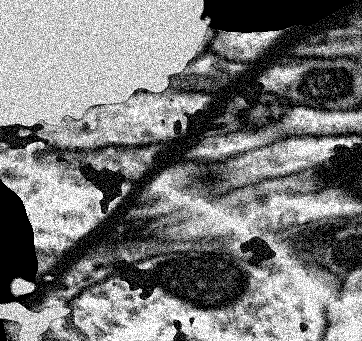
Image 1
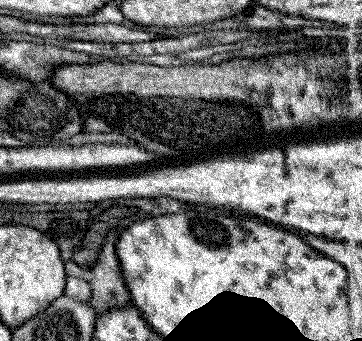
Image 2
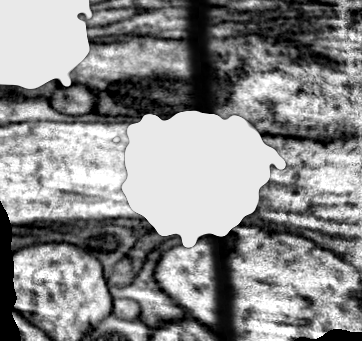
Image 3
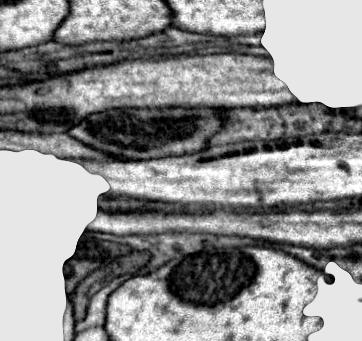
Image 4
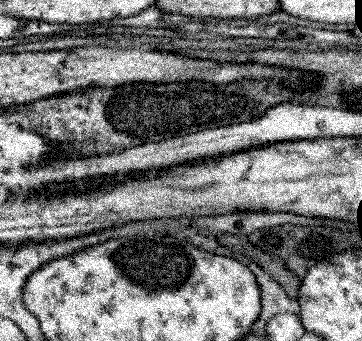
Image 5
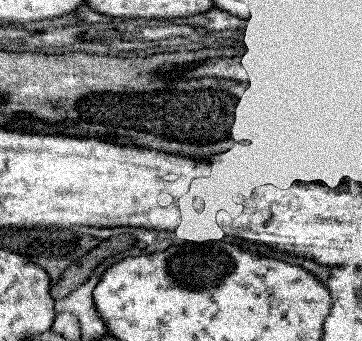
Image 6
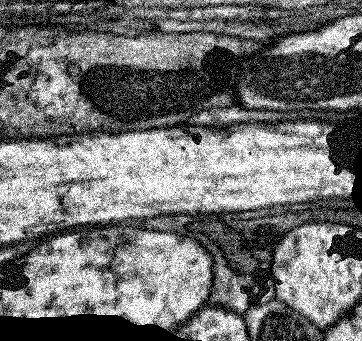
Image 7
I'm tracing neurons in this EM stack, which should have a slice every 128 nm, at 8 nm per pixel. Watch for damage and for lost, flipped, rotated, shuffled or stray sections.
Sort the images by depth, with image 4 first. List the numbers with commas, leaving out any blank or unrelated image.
4, 1, 5, 6, 3, 2, 7

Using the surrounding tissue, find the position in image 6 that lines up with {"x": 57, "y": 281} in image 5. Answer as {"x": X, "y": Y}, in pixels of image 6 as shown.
{"x": 291, "y": 282}

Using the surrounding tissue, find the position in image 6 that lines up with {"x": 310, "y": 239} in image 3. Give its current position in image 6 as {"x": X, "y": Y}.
{"x": 303, "y": 272}

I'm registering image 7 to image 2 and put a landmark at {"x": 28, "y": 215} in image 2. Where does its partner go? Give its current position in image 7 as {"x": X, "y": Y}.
{"x": 309, "y": 215}

